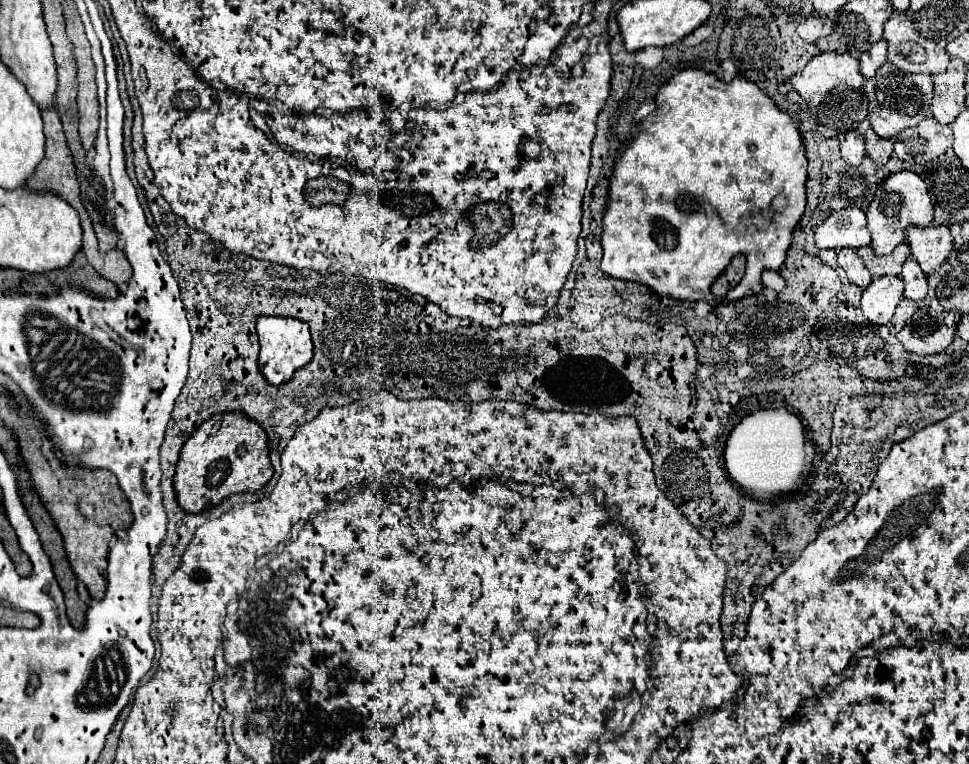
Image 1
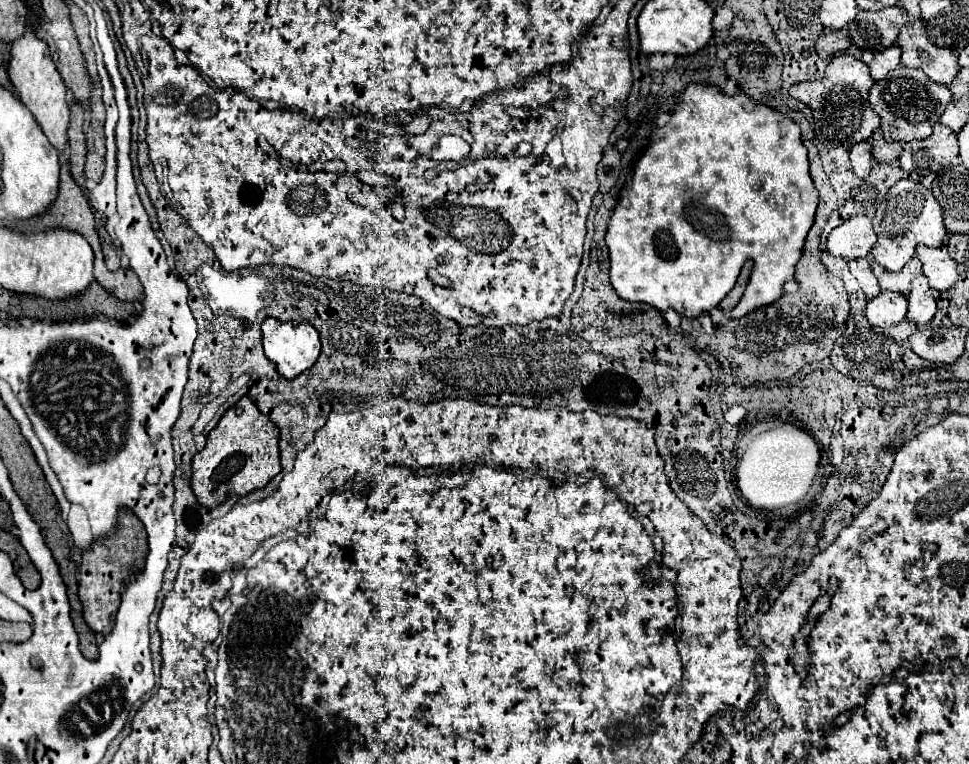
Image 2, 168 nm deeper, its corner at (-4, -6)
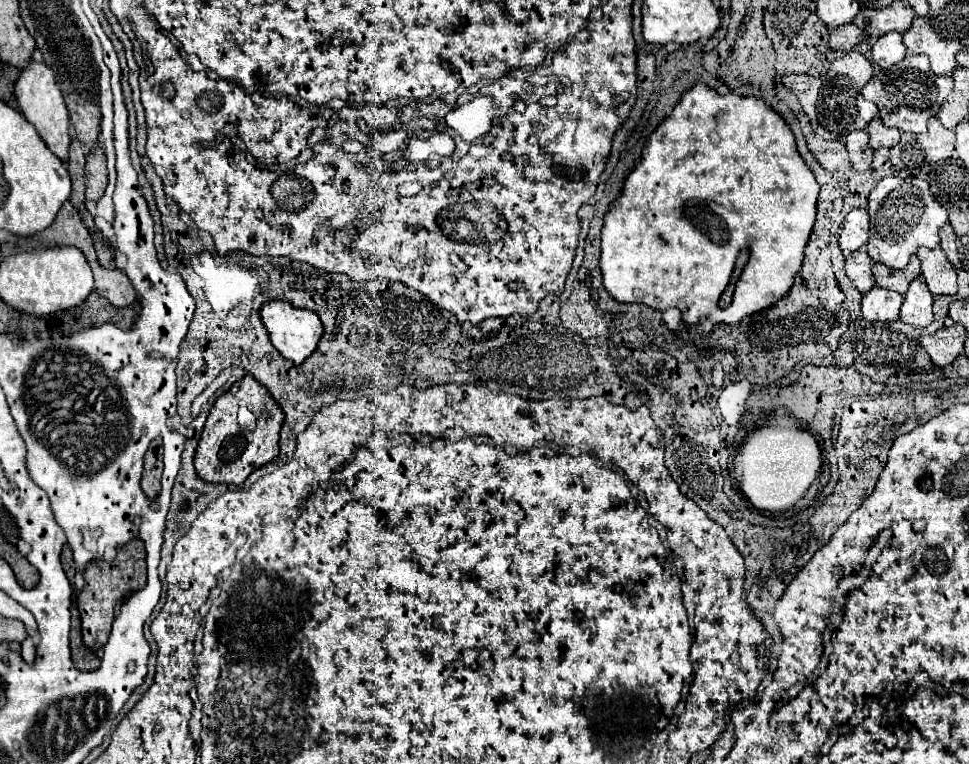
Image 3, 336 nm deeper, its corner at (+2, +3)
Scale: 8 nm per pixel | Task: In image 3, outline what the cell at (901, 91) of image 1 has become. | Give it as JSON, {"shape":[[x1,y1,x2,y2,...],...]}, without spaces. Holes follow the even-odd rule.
{"shape":[[905,56,891,68,879,70,863,88,863,96,865,100,877,104,879,116,885,126,897,128,901,132,919,134,927,130,927,120,939,112,941,102,951,94,951,90,953,90,953,78,935,76,925,56]]}

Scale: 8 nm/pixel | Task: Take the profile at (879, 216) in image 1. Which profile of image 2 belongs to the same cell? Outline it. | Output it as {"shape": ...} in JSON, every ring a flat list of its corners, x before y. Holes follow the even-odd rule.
{"shape":[[903,179,897,181,885,195,885,201,877,207,877,213,873,217,873,227,877,233,877,243,871,249,873,259,885,267,887,271,901,271,915,255,917,245,927,245,927,247,941,247,941,237,947,235,947,229,943,225,943,213,933,197,931,189,923,187,921,183]]}

